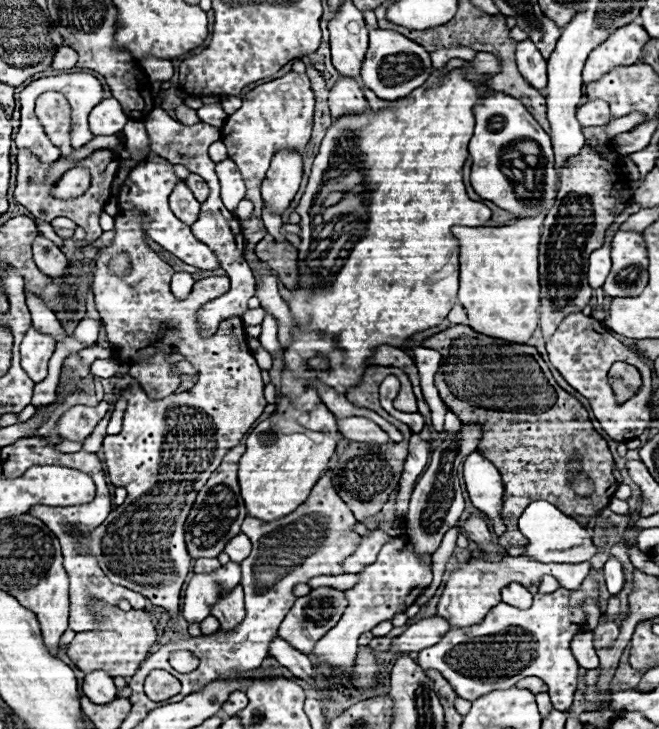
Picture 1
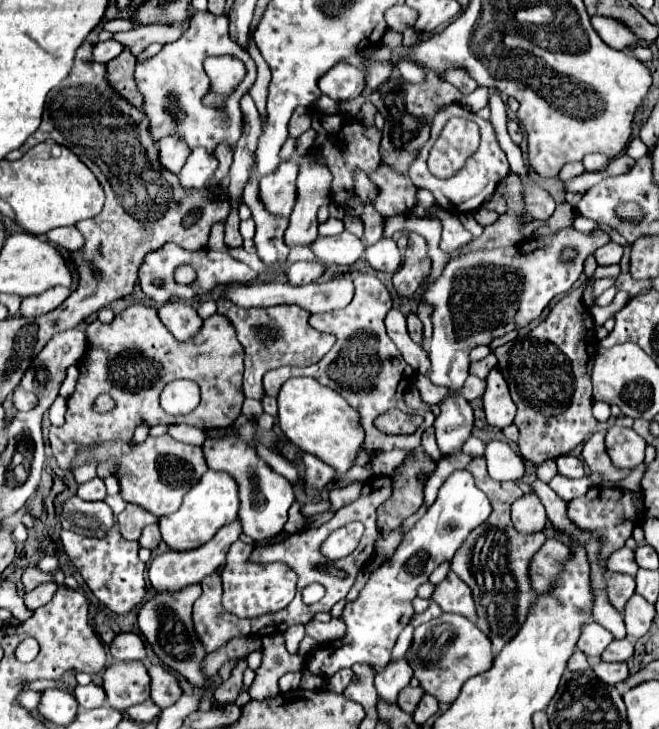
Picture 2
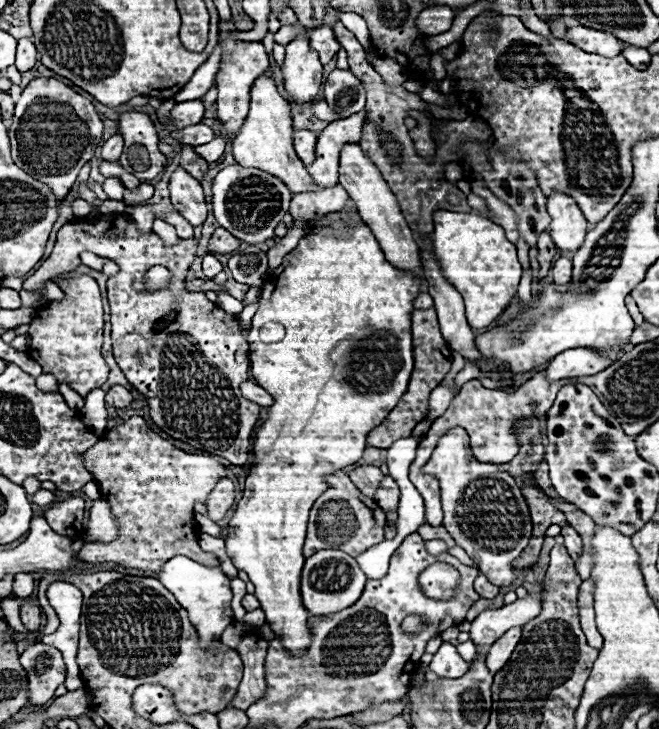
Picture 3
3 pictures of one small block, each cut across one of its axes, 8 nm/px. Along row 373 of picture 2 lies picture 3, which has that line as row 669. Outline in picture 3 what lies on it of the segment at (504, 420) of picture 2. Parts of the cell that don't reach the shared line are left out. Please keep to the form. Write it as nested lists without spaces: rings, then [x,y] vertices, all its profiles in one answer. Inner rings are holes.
[[[510,628],[502,638],[498,638],[492,644],[492,648],[488,652],[488,658],[486,658],[486,664],[488,664],[488,668],[490,668],[492,674],[496,674],[498,670],[504,668],[504,664],[512,656],[514,648],[518,646],[520,638],[522,638],[522,628]]]

